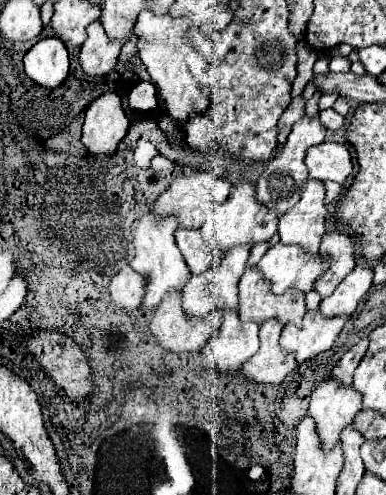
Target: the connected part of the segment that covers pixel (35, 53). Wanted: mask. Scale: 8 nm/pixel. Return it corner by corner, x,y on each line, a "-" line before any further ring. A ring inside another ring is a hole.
42,38
24,56
24,66
28,78
46,88
56,88
66,80
70,62
68,50
60,38

